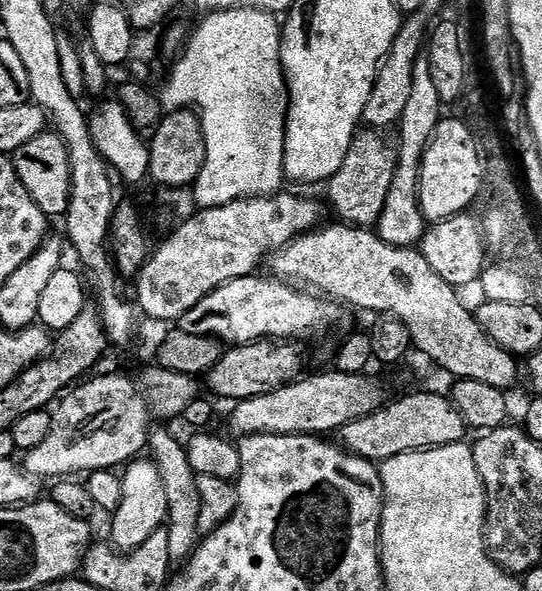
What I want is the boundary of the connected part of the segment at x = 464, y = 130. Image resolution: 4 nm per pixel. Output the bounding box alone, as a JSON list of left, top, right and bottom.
[418,117,484,223]

